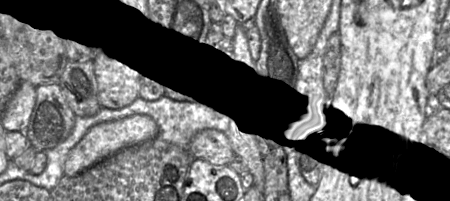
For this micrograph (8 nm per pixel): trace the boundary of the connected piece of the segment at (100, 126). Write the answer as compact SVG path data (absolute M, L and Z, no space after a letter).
M143 114L98 123L92 126L70 150L64 165L64 174L67 176L75 176L87 169L100 158L121 146L134 141L147 139L157 134L159 134L159 127L156 121L152 117Z

